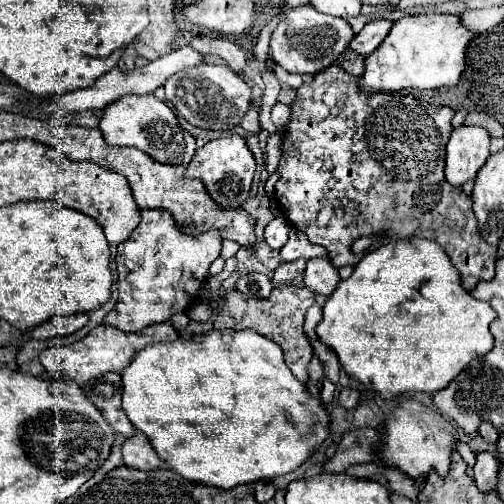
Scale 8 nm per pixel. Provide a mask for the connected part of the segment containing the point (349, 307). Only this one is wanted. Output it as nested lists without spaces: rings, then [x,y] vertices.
[[[428,239],[390,241],[362,257],[354,273],[340,281],[324,305],[324,317],[316,325],[322,343],[332,347],[346,373],[366,387],[378,391],[386,399],[394,399],[406,391],[436,393],[444,389],[472,359],[484,357],[494,337],[490,323],[496,311],[472,297],[460,283],[460,273],[452,265],[446,251]]]

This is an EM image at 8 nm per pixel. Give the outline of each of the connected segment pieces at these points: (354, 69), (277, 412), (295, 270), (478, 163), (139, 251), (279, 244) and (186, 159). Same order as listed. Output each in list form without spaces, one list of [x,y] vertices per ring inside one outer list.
[[[352,51],[342,53],[342,55],[336,59],[336,63],[338,63],[338,65],[344,69],[344,71],[348,71],[350,75],[360,75],[362,61],[364,61],[364,57],[360,57],[360,55],[352,53]]]
[[[208,331],[204,335],[196,337],[180,337],[172,343],[156,343],[150,345],[148,349],[142,349],[136,353],[136,359],[128,365],[128,369],[122,373],[122,407],[132,421],[132,425],[142,431],[154,445],[156,453],[160,455],[162,461],[166,461],[176,473],[188,477],[190,481],[220,487],[220,489],[234,489],[236,485],[244,483],[256,483],[256,481],[266,481],[272,477],[280,477],[286,473],[296,471],[328,437],[328,425],[330,425],[330,415],[324,409],[324,403],[314,397],[304,383],[300,383],[292,371],[284,363],[284,353],[280,345],[276,345],[272,339],[256,333],[256,331]]]
[[[296,259],[290,263],[280,263],[280,267],[274,271],[274,281],[276,283],[292,283],[298,281],[304,273],[306,259]]]
[[[456,127],[446,145],[446,181],[454,187],[476,177],[490,155],[490,135],[482,127]]]
[[[144,209],[138,229],[132,231],[130,239],[118,245],[116,269],[120,299],[104,317],[104,325],[134,333],[148,325],[168,321],[176,313],[186,313],[190,309],[188,305],[200,299],[208,279],[208,267],[220,255],[220,249],[222,235],[216,233],[216,229],[200,235],[186,235],[176,227],[168,211]]]
[[[284,215],[274,217],[274,219],[268,223],[266,231],[264,231],[266,243],[268,243],[272,249],[282,249],[284,243],[288,241],[288,229],[290,229],[290,223],[286,221]]]
[[[154,95],[122,97],[116,105],[108,105],[100,119],[100,131],[108,145],[136,147],[158,163],[188,165],[196,153],[196,139],[180,127],[174,111]]]

